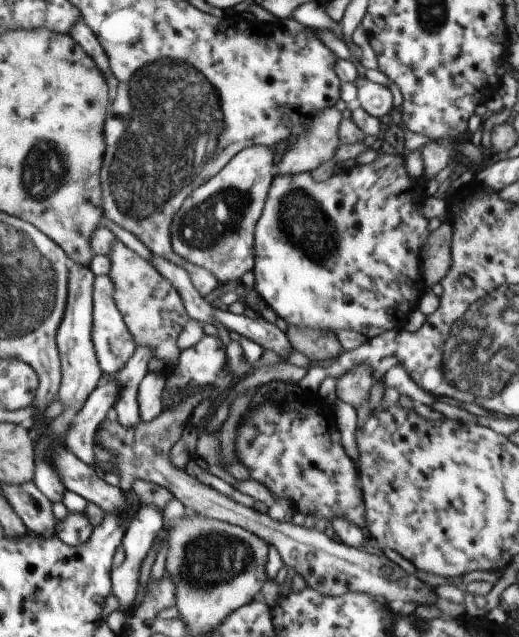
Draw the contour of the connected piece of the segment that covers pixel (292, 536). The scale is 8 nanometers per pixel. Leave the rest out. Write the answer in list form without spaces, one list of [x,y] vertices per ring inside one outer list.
[[[202,389],[199,392],[191,394],[183,403],[180,403],[175,409],[165,409],[155,419],[151,421],[141,422],[132,428],[124,428],[117,420],[116,416],[109,416],[105,421],[102,421],[100,428],[96,435],[99,435],[102,448],[110,450],[115,459],[111,462],[117,466],[119,472],[120,490],[123,493],[131,496],[133,501],[138,501],[133,494],[133,482],[138,479],[143,481],[150,481],[154,484],[166,487],[173,497],[179,502],[183,503],[187,514],[199,514],[203,517],[211,519],[218,519],[219,521],[227,522],[231,525],[236,525],[245,530],[255,534],[261,538],[269,547],[273,546],[278,551],[279,557],[283,565],[288,570],[293,570],[294,574],[299,574],[307,583],[307,587],[318,591],[319,594],[324,596],[339,597],[347,594],[350,591],[358,591],[361,593],[369,594],[377,600],[377,603],[389,604],[394,600],[401,600],[401,602],[415,602],[419,605],[432,605],[436,602],[437,595],[435,590],[421,582],[415,575],[408,574],[403,568],[400,568],[395,562],[386,558],[383,554],[376,556],[369,554],[364,548],[349,547],[342,541],[335,542],[331,540],[325,532],[319,532],[317,528],[305,528],[305,526],[295,526],[291,521],[280,522],[270,518],[267,513],[261,513],[253,507],[245,507],[230,497],[224,496],[222,493],[216,492],[208,485],[202,484],[196,477],[190,476],[185,470],[178,470],[171,465],[169,461],[169,452],[171,448],[178,442],[182,436],[184,426],[189,422],[190,415],[193,409],[200,404],[203,400],[211,396],[211,391],[214,389]]]

